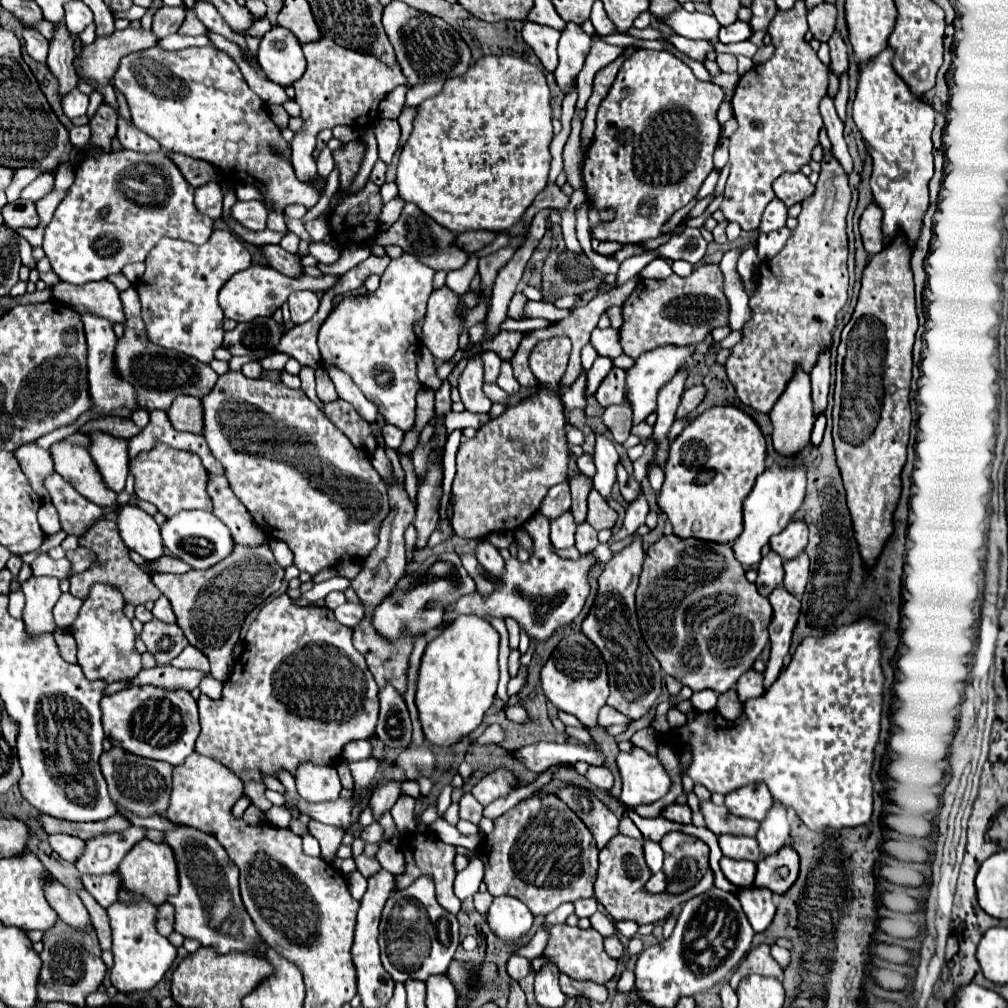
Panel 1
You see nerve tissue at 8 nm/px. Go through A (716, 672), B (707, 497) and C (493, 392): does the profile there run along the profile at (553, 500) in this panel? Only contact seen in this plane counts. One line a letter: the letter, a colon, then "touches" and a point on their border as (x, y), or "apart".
A: apart
B: apart
C: apart

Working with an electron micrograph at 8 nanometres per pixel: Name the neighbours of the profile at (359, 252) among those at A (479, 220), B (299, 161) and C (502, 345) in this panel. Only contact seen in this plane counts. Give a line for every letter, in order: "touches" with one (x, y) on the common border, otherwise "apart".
A: apart
B: apart
C: apart

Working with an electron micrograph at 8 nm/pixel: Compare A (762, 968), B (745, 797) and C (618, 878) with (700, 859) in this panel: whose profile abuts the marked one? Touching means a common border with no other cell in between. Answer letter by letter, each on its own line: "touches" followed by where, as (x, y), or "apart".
A: apart
B: apart
C: touches (686, 890)

